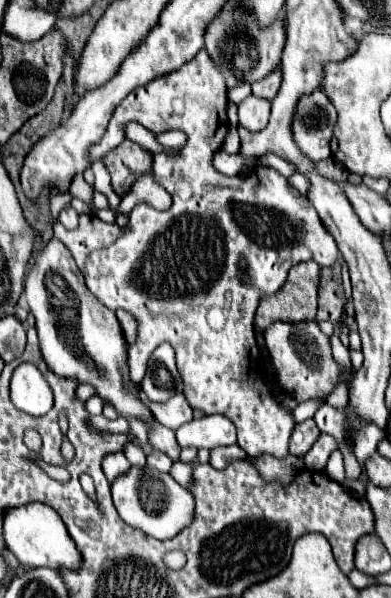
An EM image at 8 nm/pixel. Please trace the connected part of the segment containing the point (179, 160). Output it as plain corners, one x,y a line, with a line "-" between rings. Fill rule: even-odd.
199,50
199,54
191,62
183,64
179,70
163,74
149,84
133,90
115,108
103,138
89,148
91,164
115,150
125,140
125,124
129,122
139,122
153,134
169,130
183,130
187,134
187,142
183,148
179,148
175,154
157,154
153,164
155,180
173,198
171,208
159,212
147,202
139,202
131,210
129,224
122,228
116,223
101,222
93,214
83,214
75,230
67,230
63,228
63,224
57,222
53,228
55,236
71,250
79,268
83,268
85,264
83,276
91,294
103,306
115,306
117,292
117,308
123,308
137,320
137,340
129,348
131,382
139,384
143,380
151,352
161,342
169,342
175,350
177,370
183,380
183,394
189,404
203,410
205,414
221,414
229,418
237,428
239,446
249,456
257,458
261,454
269,454
275,458
283,458
289,454
287,448
295,422
291,414
271,398
269,388
265,386
265,376
259,359
261,352
255,344
253,332
253,314
261,296
251,296
251,284
257,294
277,292
283,286
287,272
295,264
315,260
319,266
333,266
339,258
339,248
333,242
331,234
323,228
315,208
307,204
307,198
299,194
287,182
287,178
279,176
275,170
257,166
255,172
243,178
229,178
213,168
213,158
207,155
213,155
221,147
228,131
225,126
228,123
227,88
221,70
213,64
207,50
-
239,256
243,256
249,264
249,284
243,284
237,276

